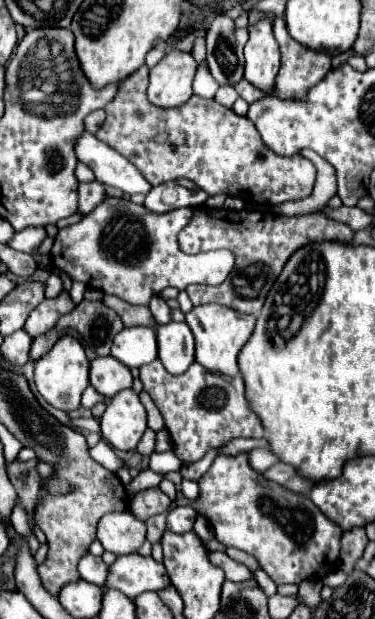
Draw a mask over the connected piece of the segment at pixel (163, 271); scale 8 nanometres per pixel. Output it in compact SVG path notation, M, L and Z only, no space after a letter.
M106 198L78 224L62 228L58 232L58 236L54 238L54 246L50 250L52 266L58 268L60 272L66 272L70 276L70 280L74 280L74 282L82 282L92 290L100 290L104 294L114 294L114 296L118 296L130 304L138 304L138 306L148 306L150 298L160 294L168 286L174 286L178 290L184 290L190 284L218 286L232 272L234 254L230 250L206 252L206 254L198 254L198 256L184 254L178 248L178 232L190 222L192 214L194 214L194 208L180 208L180 210L170 210L166 214L154 214L146 206L138 206L130 200Z

